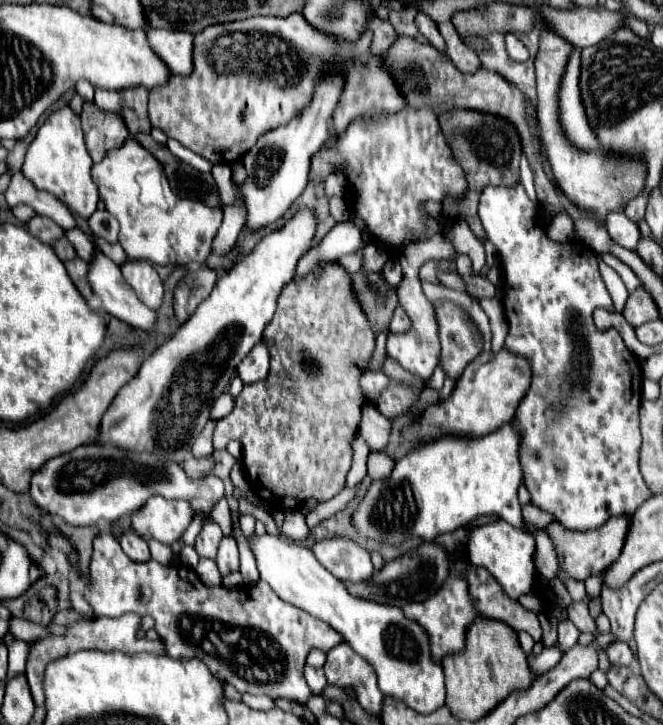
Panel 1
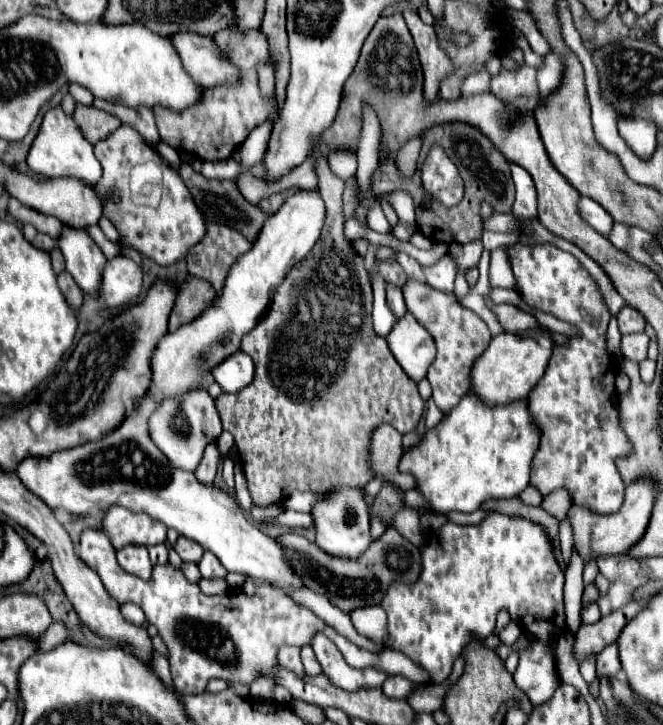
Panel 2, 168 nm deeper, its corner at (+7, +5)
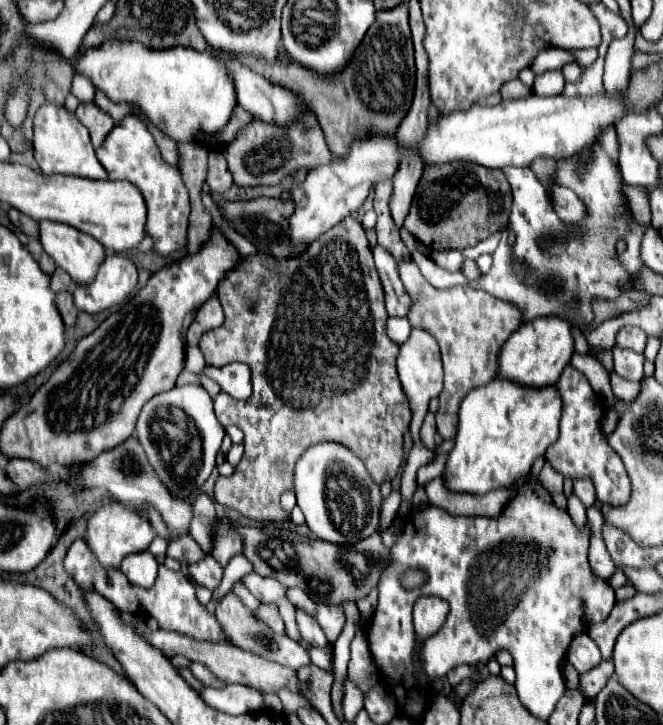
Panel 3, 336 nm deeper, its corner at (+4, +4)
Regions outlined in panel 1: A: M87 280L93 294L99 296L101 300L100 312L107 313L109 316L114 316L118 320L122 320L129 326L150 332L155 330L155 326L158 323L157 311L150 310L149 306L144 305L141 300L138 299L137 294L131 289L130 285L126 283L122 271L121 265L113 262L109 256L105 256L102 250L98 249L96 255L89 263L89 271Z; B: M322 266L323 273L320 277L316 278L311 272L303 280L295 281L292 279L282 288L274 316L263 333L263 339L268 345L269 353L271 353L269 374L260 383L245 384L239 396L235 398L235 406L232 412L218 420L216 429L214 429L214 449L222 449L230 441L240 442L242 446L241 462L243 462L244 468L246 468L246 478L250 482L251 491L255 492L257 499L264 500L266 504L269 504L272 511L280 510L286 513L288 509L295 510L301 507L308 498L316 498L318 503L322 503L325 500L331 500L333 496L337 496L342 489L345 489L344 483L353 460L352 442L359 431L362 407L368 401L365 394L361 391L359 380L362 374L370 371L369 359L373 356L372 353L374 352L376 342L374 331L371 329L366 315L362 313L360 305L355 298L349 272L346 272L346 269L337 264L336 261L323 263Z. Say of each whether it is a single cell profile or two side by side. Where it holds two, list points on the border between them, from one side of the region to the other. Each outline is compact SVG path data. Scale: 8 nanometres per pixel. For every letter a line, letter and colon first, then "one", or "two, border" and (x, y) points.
A: one
B: one

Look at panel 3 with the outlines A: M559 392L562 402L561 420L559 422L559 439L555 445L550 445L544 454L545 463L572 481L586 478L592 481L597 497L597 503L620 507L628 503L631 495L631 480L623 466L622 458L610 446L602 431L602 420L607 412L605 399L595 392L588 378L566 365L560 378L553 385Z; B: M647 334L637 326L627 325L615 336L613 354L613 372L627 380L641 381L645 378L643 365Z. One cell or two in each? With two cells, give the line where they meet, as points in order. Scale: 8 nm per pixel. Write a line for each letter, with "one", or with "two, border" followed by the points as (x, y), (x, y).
A: one
B: two, border (615, 345), (629, 349), (642, 353)

